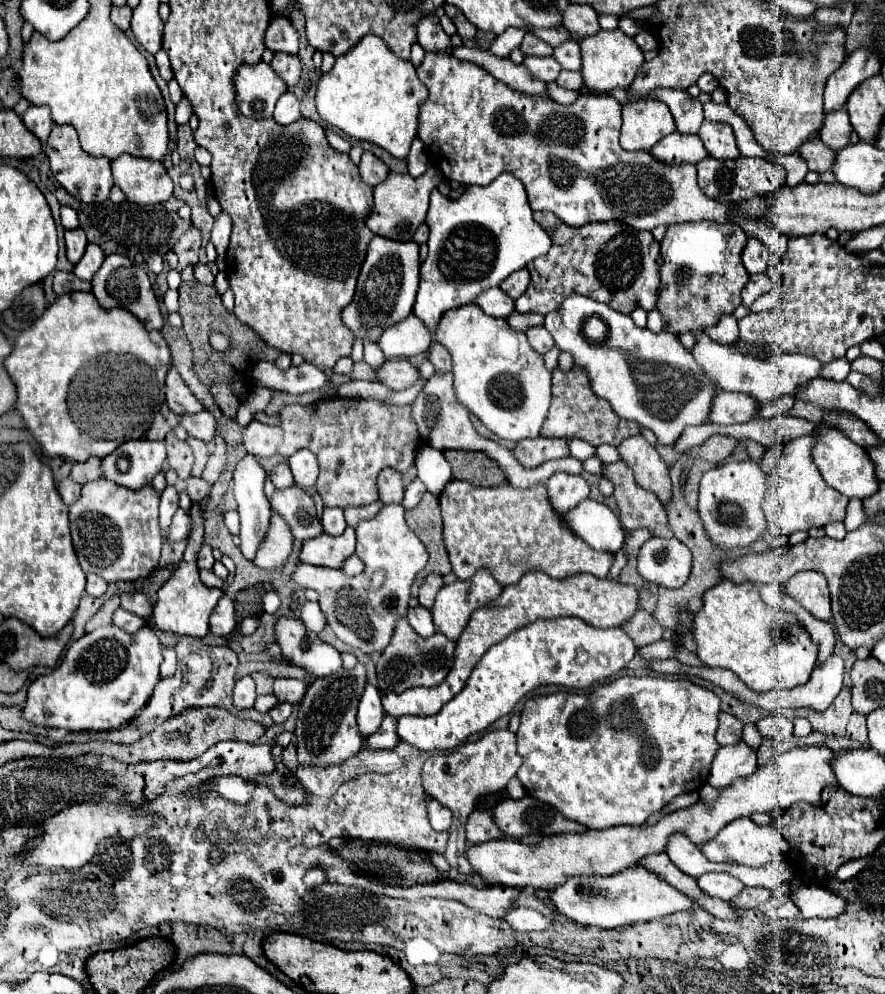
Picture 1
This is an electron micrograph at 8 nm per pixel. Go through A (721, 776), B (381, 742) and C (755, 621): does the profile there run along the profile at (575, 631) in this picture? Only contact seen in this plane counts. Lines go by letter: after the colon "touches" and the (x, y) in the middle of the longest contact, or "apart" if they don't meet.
A: apart
B: touches (396, 731)
C: apart

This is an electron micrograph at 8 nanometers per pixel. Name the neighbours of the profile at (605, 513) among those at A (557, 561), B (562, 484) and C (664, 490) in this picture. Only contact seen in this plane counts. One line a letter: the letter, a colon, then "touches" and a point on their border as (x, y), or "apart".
A: touches (581, 538)
B: touches (574, 507)
C: apart

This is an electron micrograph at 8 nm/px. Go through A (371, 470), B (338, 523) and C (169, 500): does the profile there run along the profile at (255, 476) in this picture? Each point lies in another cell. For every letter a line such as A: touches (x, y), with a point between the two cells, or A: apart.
A: touches (252, 454)
B: apart
C: apart

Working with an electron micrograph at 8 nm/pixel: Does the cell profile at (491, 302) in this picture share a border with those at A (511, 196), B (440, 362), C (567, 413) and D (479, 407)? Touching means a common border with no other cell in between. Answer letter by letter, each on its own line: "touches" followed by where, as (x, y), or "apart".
A: touches (484, 292)
B: apart
C: apart
D: touches (488, 313)

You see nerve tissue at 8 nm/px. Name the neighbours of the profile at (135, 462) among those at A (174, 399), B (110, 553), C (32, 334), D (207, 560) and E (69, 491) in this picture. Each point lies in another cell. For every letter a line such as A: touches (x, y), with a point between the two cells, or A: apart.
A: apart
B: touches (124, 485)
C: touches (122, 444)
D: apart
E: apart

